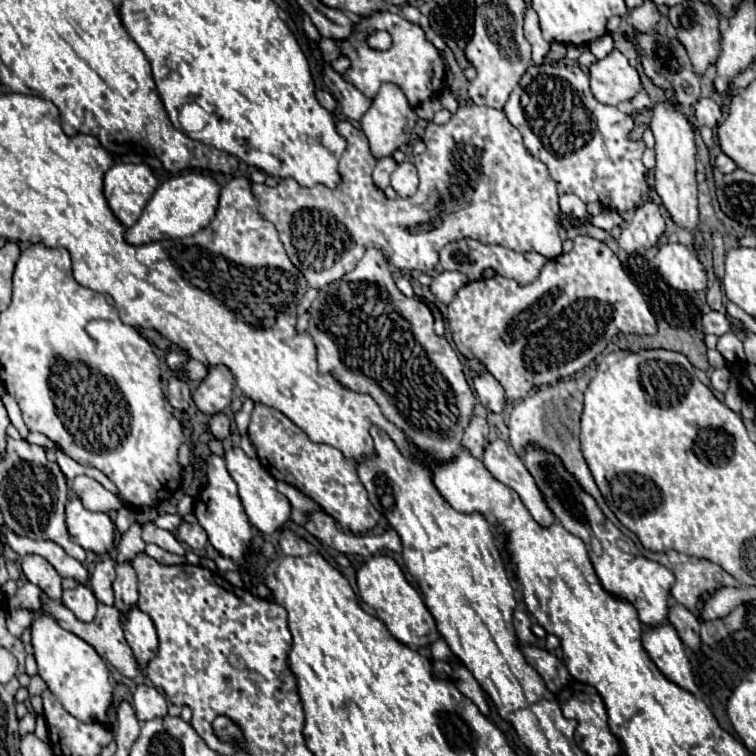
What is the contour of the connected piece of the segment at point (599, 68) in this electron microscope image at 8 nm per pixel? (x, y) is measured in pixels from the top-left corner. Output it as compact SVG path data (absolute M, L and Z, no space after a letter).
M612 50L606 58L596 60L590 66L590 88L598 102L616 106L618 102L632 100L642 90L642 84L626 56Z

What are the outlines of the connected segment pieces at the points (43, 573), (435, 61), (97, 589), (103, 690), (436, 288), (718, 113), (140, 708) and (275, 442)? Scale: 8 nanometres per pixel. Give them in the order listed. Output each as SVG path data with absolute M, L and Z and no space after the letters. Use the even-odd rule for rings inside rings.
M28 554L20 560L20 568L22 568L22 574L26 576L26 580L36 584L52 600L62 598L62 586L60 586L62 578L54 570L54 566L50 566L50 562L46 562L46 558L36 556L36 554Z
M374 12L370 16L364 16L358 22L354 22L352 34L346 40L336 40L336 44L340 46L342 56L350 58L350 68L346 72L342 72L342 78L346 82L350 82L352 86L356 86L370 100L376 98L376 94L384 82L392 82L392 84L400 86L402 92L406 94L410 106L414 106L414 108L418 104L422 104L424 100L430 100L434 96L434 92L438 96L444 88L444 60L442 60L440 52L426 38L424 30L418 24L404 20L400 14ZM376 30L386 30L392 36L390 50L372 50L368 46L366 38L370 34L374 34Z
M104 558L96 564L92 576L90 576L90 586L92 592L96 594L98 602L112 606L114 604L114 592L112 592L112 582L114 582L114 560Z
M38 616L32 622L32 648L34 658L38 662L38 674L58 698L58 702L80 722L106 722L106 712L112 704L112 680L106 662L98 656L98 652L78 638L76 634L64 630L54 618Z
M444 270L440 274L434 276L434 282L432 282L432 292L434 296L444 302L444 304L450 304L450 300L454 298L454 294L468 282L468 278L462 274L462 272L450 272L450 270Z
M700 98L694 106L694 116L700 124L706 124L710 128L716 128L722 120L722 110L712 98Z
M138 684L134 692L134 710L140 720L152 720L158 716L166 716L166 698L152 684Z
M256 404L250 414L250 426L248 426L250 442L256 448L258 460L276 480L288 482L296 488L300 488L302 494L312 498L322 506L322 510L338 520L342 530L350 530L354 534L366 532L374 528L380 520L380 512L370 504L366 490L356 474L356 464L348 460L340 450L328 444L316 444L312 442L292 420L288 420L282 412L276 408Z

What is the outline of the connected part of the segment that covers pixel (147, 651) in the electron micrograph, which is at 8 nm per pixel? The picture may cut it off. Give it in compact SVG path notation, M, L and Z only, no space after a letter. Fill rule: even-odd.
M134 608L128 612L124 624L124 636L138 660L138 666L142 670L146 670L148 662L154 660L156 652L158 652L158 636L156 636L156 628L150 622L150 616L144 614L142 610Z

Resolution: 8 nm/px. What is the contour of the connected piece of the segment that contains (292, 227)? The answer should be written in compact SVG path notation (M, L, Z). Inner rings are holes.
M448 47L443 57L454 76L454 83L450 86L452 95L457 101L465 100L468 106L458 108L448 124L438 126L430 122L426 126L422 136L426 150L414 158L414 166L418 166L420 174L420 186L414 196L391 200L374 184L372 170L376 160L370 154L362 130L352 126L348 120L336 120L336 130L342 138L346 138L348 146L338 162L340 182L334 190L326 188L324 184L302 188L294 178L284 178L274 188L250 182L252 194L258 202L260 218L276 226L290 262L304 274L308 286L322 288L342 278L354 270L366 248L378 248L384 258L400 270L420 270L424 274L430 274L436 268L440 248L446 246L446 242L460 238L474 238L482 244L500 244L514 252L538 252L548 260L562 252L562 240L558 236L558 192L556 182L548 174L548 168L526 150L520 132L508 122L502 110L469 104L472 103L467 93L469 82L463 70Z

